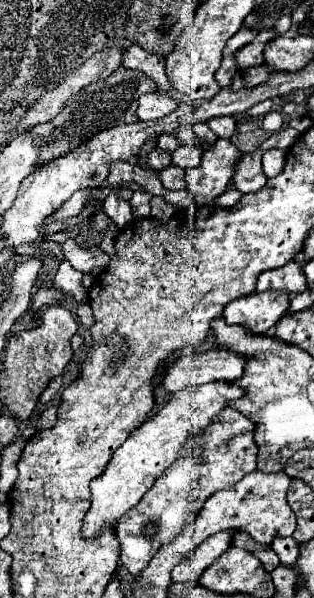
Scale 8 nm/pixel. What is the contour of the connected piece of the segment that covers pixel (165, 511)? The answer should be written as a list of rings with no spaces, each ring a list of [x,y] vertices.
[[[224,408],[224,414],[200,434],[200,454],[192,454],[186,444],[180,458],[172,462],[154,486],[142,496],[136,508],[128,510],[116,524],[116,538],[120,542],[120,562],[130,570],[132,576],[140,576],[140,570],[148,566],[150,558],[156,554],[160,544],[170,542],[184,526],[190,514],[200,512],[200,506],[222,488],[234,486],[244,478],[244,474],[256,470],[258,446],[254,442],[254,426],[242,412],[234,408]]]

